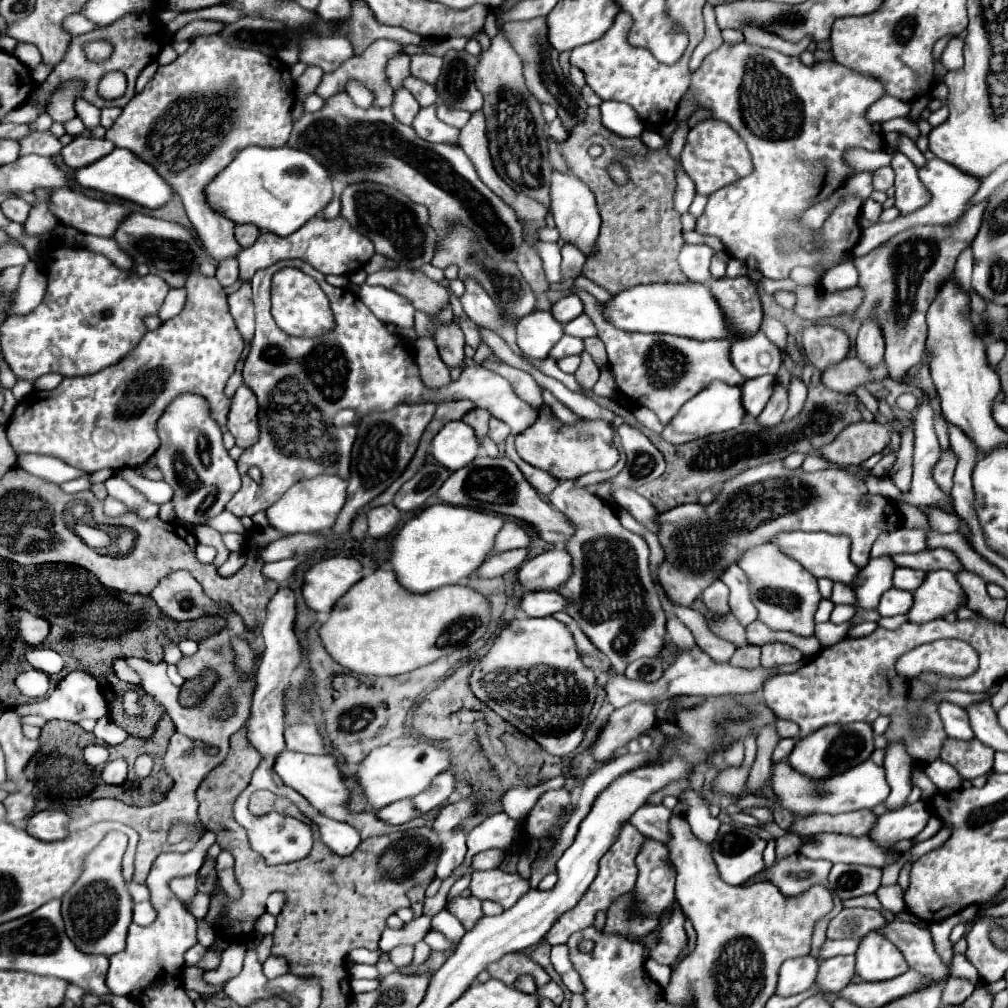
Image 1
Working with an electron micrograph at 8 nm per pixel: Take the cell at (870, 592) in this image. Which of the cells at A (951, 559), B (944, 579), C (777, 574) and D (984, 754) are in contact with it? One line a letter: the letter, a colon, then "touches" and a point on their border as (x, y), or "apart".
A: touches (894, 561)
B: apart
C: apart
D: apart

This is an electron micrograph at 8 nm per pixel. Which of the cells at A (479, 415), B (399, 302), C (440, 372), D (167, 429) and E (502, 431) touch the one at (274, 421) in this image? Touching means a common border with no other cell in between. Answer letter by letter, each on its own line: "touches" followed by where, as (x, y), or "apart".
A: touches (484, 408)
B: touches (370, 310)
C: touches (419, 374)
D: touches (240, 484)
E: touches (503, 421)

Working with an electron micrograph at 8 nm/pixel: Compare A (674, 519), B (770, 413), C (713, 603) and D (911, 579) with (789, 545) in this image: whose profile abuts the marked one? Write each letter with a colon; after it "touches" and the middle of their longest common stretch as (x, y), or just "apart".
A: touches (829, 533)
B: apart
C: apart
D: apart

